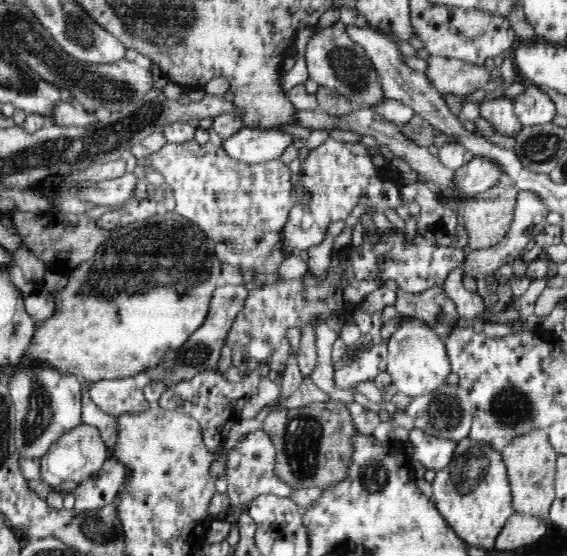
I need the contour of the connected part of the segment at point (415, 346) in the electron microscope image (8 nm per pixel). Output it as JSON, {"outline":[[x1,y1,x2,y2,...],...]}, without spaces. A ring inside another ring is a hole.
{"outline":[[409,318,398,326,387,339,388,362,386,371,391,375,392,384,398,391,412,398,435,391,446,383,452,372,446,345,436,332,423,320]]}

